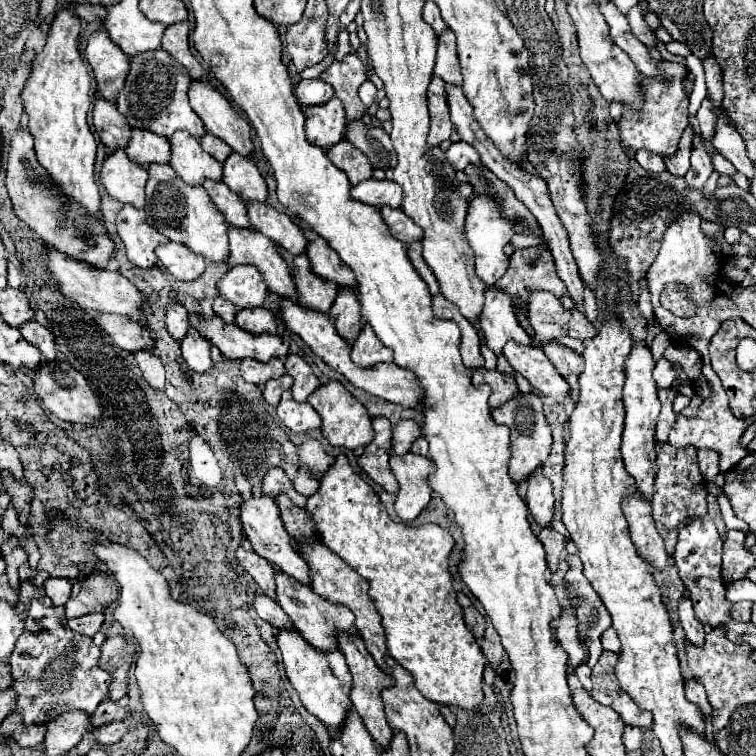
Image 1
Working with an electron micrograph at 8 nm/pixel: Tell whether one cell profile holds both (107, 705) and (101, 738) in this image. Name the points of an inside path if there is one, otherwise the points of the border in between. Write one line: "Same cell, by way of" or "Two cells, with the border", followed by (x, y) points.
Two cells, with the border (98, 728), (100, 728), (100, 726), (105, 726), (106, 724), (111, 724), (112, 722), (122, 721)

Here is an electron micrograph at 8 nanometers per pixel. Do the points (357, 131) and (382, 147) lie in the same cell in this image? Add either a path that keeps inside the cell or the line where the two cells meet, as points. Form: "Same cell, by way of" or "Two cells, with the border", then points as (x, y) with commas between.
Same cell, by way of (370, 148)

